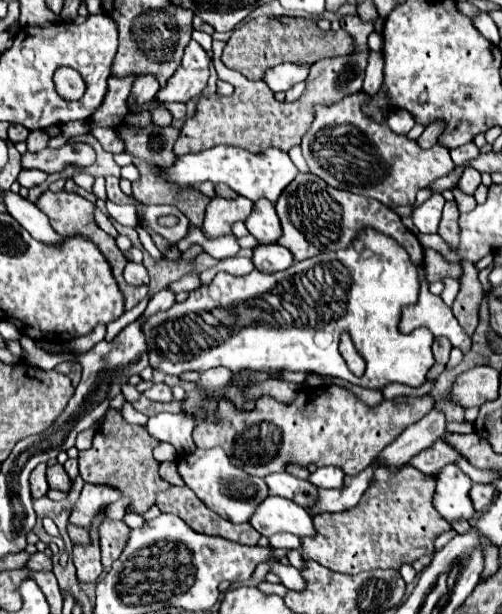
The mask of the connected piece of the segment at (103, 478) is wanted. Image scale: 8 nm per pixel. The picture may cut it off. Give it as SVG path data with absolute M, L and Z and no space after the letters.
M109 407L101 427L93 437L93 445L87 451L79 453L79 475L83 477L85 483L109 485L117 489L123 497L131 499L127 513L143 515L155 503L157 493L173 487L159 475L161 463L153 457L153 449L157 445L159 441L153 435L149 435L149 431L143 425L127 423L121 415L121 409Z

